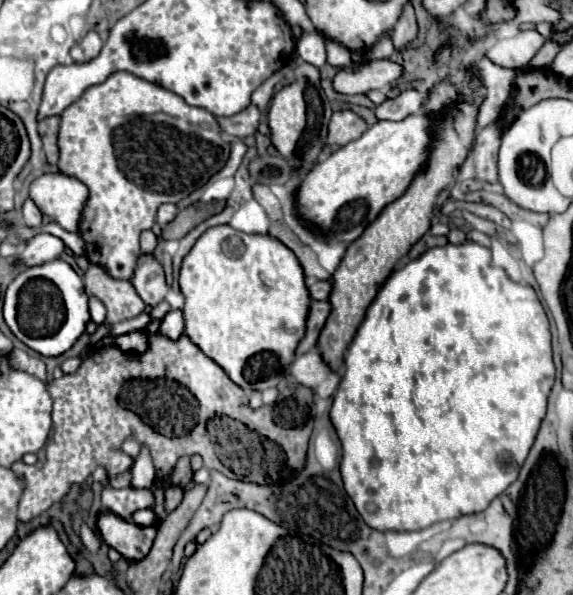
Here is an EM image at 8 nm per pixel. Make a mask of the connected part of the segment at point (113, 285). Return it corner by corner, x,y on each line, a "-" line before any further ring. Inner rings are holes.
90,264
84,272
84,280
88,292
94,294
106,306
108,324
134,318
144,310
144,302
134,290
132,282
110,278
102,266

